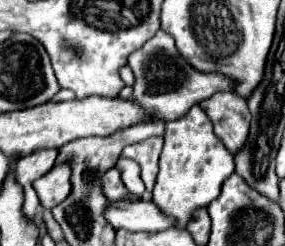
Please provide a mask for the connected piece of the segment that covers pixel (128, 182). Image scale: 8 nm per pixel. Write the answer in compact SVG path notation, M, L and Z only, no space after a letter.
M121 158L117 162L117 168L121 170L121 180L127 186L127 190L141 196L145 192L145 186L143 186L143 180L139 176L139 164L129 160L129 158Z

